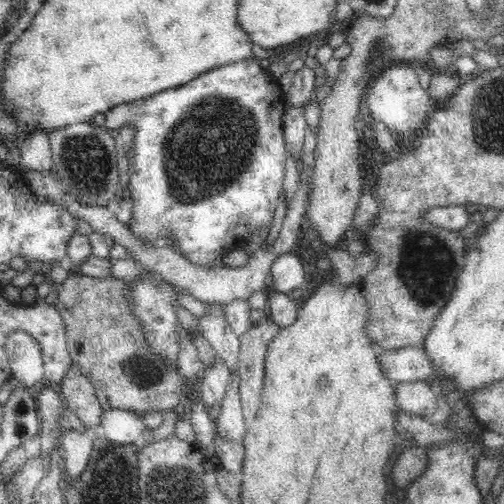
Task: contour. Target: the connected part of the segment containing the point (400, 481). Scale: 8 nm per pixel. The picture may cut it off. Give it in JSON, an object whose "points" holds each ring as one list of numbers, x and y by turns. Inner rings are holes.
{"points":[[416,445,416,448,404,450,398,460,394,462,394,486,404,490,412,480,419,478,426,470,429,464,429,457,426,449]]}

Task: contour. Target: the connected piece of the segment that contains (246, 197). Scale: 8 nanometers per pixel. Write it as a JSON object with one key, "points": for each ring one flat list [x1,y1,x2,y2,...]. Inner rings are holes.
{"points":[[246,58,238,60,232,64,224,64,220,68,214,68,210,72,204,72,202,76,192,78,190,82,172,88,150,98,146,98,134,103,128,103,115,106,104,113,106,121,104,128,120,128,122,125,132,125,134,132,135,155,128,170,127,186,129,194,127,198,131,201,131,219,127,222,129,234,133,234,134,239,157,244,160,239,175,240,179,253,194,264,199,264,200,268,216,269,216,264,222,260,222,256,232,250,232,248,241,248,241,245,251,238,265,224,270,224,274,218,274,210,278,204,278,197,282,189,284,173,286,168,287,144,285,143,285,134,283,129,283,114,286,97,279,84,278,78,267,73,267,69,260,66,259,60,255,58]]}

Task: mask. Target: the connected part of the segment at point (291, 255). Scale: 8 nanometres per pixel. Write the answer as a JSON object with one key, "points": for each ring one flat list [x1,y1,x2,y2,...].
{"points":[[297,251,281,254,271,266,272,284,278,292,290,294,307,281,306,268]]}

